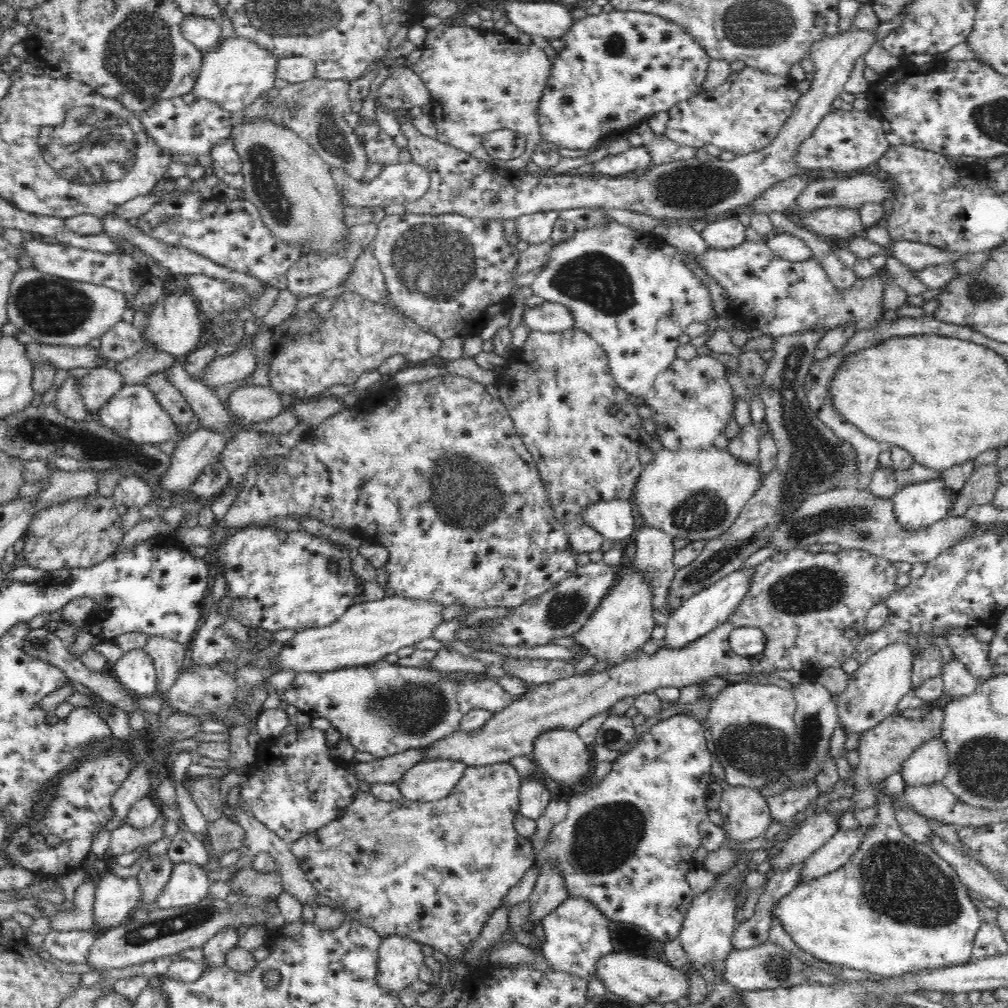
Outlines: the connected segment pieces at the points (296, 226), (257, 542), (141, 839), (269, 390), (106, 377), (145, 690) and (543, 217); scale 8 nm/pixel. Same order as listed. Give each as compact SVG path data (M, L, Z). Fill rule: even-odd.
M242 121L242 126L234 127L231 132L243 162L241 171L245 181L242 187L246 198L257 206L264 227L270 234L284 244L298 247L300 252L308 256L319 256L321 259L348 256L347 252L351 250L352 244L350 227L344 220L345 204L330 174L330 166L314 154L310 145L291 129L277 126L272 122L248 124Z
M249 525L229 532L216 550L218 562L226 580L226 600L230 617L252 628L264 628L274 633L278 630L297 630L323 627L332 624L354 604L354 598L362 593L363 582L352 571L354 551L330 542L328 538L314 536L302 530L276 530L273 525Z
M164 808L159 810L156 820L144 830L132 829L130 825L125 824L110 831L109 854L116 858L122 854L128 854L142 845L152 844L162 839L169 817L163 810Z
M244 385L226 397L228 410L241 423L262 422L283 410L280 393L272 386Z
M105 366L90 368L87 375L74 379L74 385L89 416L94 416L104 406L105 401L123 386L120 375Z
M133 650L123 654L113 666L111 673L135 698L152 695L156 688L154 663L144 650Z
M544 210L530 212L517 217L517 236L527 240L531 244L548 240L552 236L554 224L558 220L559 211Z

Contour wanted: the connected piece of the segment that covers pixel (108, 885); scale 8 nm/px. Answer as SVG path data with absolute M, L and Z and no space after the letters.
M103 874L95 885L90 931L101 935L108 929L122 926L139 907L140 887L136 877L122 878Z

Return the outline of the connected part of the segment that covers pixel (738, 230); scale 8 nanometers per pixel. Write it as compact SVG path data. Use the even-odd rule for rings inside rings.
M725 215L707 222L700 236L709 248L729 249L746 240L745 230L736 216Z

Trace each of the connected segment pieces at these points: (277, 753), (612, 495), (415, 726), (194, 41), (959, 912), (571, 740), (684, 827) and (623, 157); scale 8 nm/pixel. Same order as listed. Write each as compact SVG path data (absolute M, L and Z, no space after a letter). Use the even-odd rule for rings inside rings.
M314 727L296 730L290 734L282 733L280 737L263 741L258 747L256 760L247 768L248 778L238 785L240 794L236 807L248 814L253 822L262 823L269 831L290 844L343 818L344 811L355 802L356 795L360 792L360 784L351 771L351 765L332 758L332 747L326 740L326 731Z
M574 325L565 331L544 332L543 329L530 329L526 341L522 344L522 348L515 349L513 353L505 359L504 365L496 368L496 392L501 403L506 407L508 415L513 422L513 430L524 441L524 444L531 452L534 461L537 463L541 480L549 495L550 503L554 508L556 518L564 524L568 530L578 526L584 518L583 513L588 512L596 504L612 502L612 500L628 501L632 496L635 483L643 472L644 465L640 462L640 447L648 440L647 433L642 427L646 412L642 404L638 402L627 390L624 390L612 374L611 365L609 364L609 356L606 349L592 336L590 332L586 332L582 328Z
M380 659L372 664L343 668L324 674L296 675L280 699L296 706L310 719L329 719L331 726L341 733L341 739L348 740L358 751L370 752L378 758L408 749L428 747L436 740L444 739L456 732L462 719L470 711L482 709L495 715L517 700L516 698L512 700L512 694L495 683L494 679L480 678L478 681L466 679L460 683L444 679L442 677L444 674L440 671L422 669L422 666L404 667Z
M188 16L181 25L183 38L201 51L219 43L220 30L219 22L210 17Z
M895 772L888 776L878 787L877 807L879 808L878 820L876 824L860 836L860 844L857 845L856 852L852 852L848 862L832 874L823 876L822 879L816 879L802 883L799 887L787 894L773 910L773 916L776 915L783 924L783 929L790 935L792 941L804 952L810 953L816 959L820 959L830 965L838 964L843 968L854 969L858 971L868 971L875 975L881 975L888 979L907 979L910 976L924 976L928 972L940 972L944 968L954 968L971 963L974 959L973 950L976 942L976 936L980 927L983 926L981 911L978 911L974 902L972 902L972 892L963 883L960 875L948 864L939 854L936 854L930 845L916 841L914 837L908 836L900 826L900 823L894 817L894 811L890 808L890 800L899 797L903 801L905 793L905 782L900 772Z
M551 730L541 735L532 754L539 771L566 788L578 788L592 774L588 746L574 730Z
M680 714L670 716L652 725L639 740L638 744L630 751L622 753L612 765L610 772L607 772L592 788L588 788L585 793L575 795L569 799L569 811L563 821L560 821L550 832L544 836L544 844L537 849L535 862L532 870L536 871L536 876L542 875L544 871L556 871L560 875L560 880L564 883L564 890L568 891L570 899L586 899L592 907L600 911L605 919L608 919L612 926L622 926L625 923L641 926L650 935L663 943L668 940L676 939L679 930L683 925L683 920L691 907L696 893L692 890L691 884L687 879L687 874L697 867L694 861L694 852L701 846L703 837L700 834L700 823L708 819L707 790L711 783L712 756L713 748L707 733L706 724L701 724L692 714ZM628 878L628 886L620 886L620 882Z
M644 145L631 147L616 155L609 154L591 164L596 175L604 176L622 176L622 174L635 173L652 165Z

